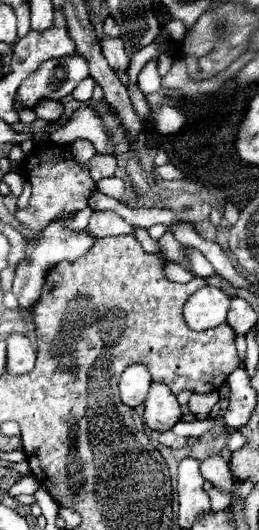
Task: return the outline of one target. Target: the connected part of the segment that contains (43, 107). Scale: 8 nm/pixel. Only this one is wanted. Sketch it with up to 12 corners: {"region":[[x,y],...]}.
{"region":[[52,99],[38,103],[32,111],[44,121],[62,117],[62,103]]}

